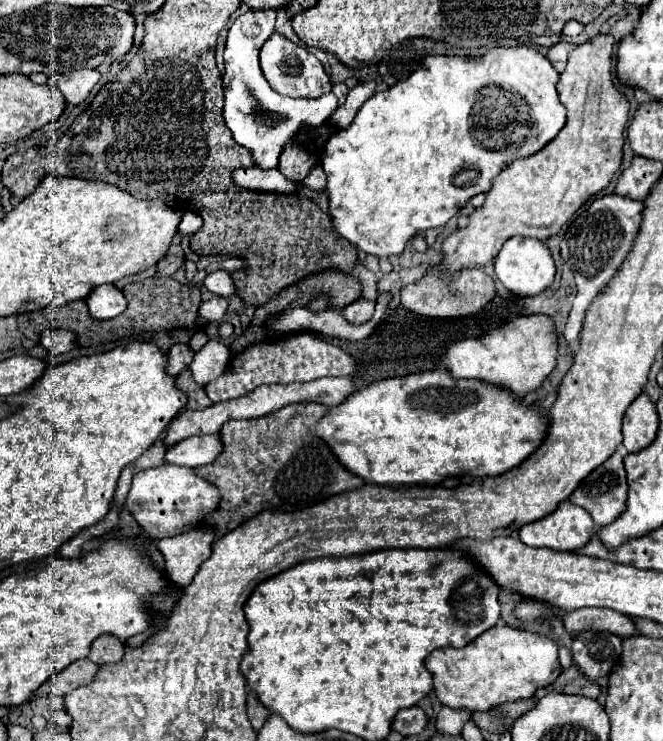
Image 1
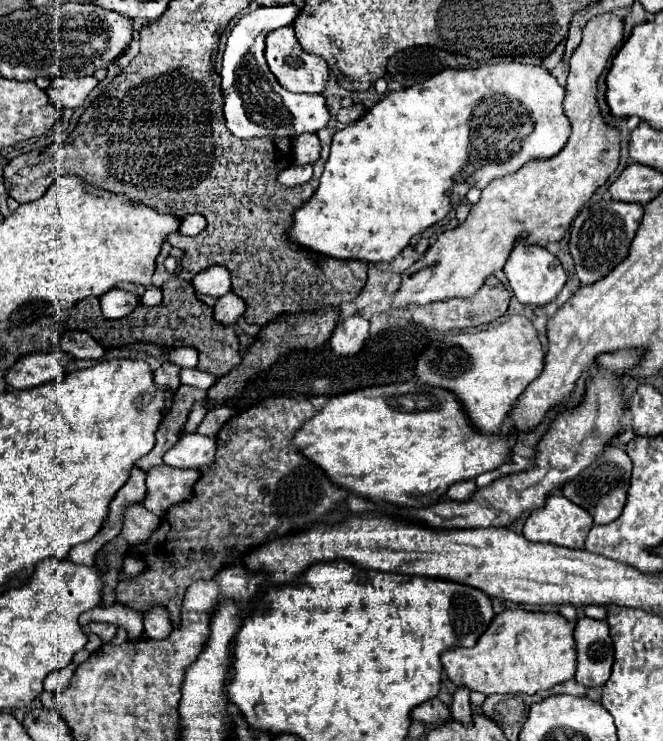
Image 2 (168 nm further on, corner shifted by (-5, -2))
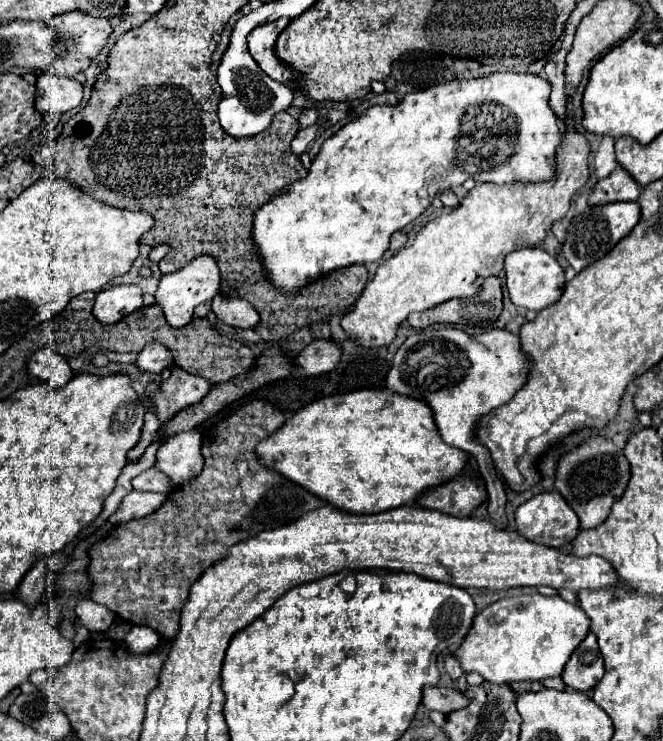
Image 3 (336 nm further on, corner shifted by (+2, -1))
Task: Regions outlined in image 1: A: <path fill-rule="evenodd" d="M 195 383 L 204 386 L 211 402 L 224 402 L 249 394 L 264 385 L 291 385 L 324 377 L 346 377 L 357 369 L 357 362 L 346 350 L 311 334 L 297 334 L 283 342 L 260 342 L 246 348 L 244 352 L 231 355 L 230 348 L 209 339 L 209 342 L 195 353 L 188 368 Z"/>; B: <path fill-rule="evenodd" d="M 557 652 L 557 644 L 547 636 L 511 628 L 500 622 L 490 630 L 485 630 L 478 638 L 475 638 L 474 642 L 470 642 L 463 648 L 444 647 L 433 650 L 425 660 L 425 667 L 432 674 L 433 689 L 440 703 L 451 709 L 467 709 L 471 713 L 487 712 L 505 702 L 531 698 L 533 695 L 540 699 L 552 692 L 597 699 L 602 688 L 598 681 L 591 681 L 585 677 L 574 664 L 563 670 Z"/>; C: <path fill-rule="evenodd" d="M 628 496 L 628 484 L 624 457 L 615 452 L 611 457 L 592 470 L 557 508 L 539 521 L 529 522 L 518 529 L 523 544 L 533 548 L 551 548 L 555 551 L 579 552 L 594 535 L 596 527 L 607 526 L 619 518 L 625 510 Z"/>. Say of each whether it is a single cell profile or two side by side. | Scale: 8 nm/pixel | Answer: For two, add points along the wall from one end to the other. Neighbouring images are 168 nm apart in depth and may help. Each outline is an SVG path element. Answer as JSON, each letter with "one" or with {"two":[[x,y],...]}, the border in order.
{"A":{"two":[[232,355],[224,372],[204,386]]},"B":{"two":[[562,669],[549,685],[540,687],[534,694]]},"C":{"two":[[568,498],[571,502],[580,505],[590,515],[596,526]]}}

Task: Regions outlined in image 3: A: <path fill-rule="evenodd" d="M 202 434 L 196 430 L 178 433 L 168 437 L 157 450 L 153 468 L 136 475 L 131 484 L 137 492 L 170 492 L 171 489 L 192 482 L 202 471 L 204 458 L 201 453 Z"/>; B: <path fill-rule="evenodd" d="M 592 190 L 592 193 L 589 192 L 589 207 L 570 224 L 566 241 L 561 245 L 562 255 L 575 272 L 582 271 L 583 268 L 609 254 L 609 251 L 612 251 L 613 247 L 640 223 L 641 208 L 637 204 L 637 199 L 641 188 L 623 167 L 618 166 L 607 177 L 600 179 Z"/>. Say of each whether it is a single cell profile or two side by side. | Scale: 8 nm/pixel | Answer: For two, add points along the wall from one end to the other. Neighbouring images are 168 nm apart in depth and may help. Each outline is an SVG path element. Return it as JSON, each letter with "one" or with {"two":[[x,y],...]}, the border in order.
{"A":{"two":[[153,468],[165,475],[171,488]]},"B":{"two":[[636,202],[613,201],[607,204],[589,206]]}}

